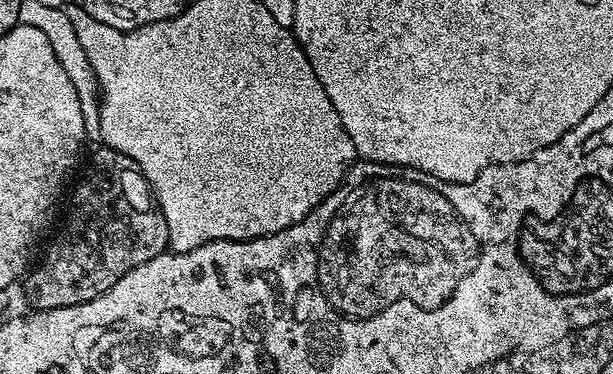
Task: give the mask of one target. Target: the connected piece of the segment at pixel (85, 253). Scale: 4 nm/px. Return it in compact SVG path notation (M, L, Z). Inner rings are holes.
M98 147L93 153L93 166L89 174L77 185L77 194L73 197L73 210L61 229L61 237L53 241L53 250L45 257L45 262L36 269L30 268L23 278L25 293L37 309L58 309L71 307L79 303L94 301L103 295L127 271L155 259L169 249L167 219L158 209L149 180L134 166L130 157L122 157L111 148Z

